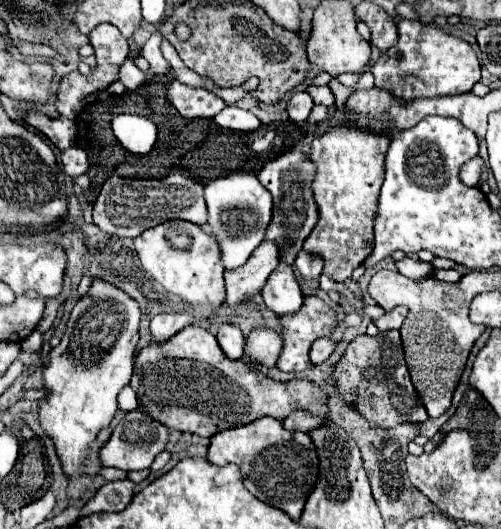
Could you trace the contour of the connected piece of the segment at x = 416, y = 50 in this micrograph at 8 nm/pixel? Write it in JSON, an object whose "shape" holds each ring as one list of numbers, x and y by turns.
{"shape":[[399,20,399,42,383,52,379,60,369,66,375,76,375,84,387,88,403,100,413,98,435,98,435,96,453,96,471,92,475,82,481,78,479,60,469,42,445,34,433,24,421,24,419,20]]}

